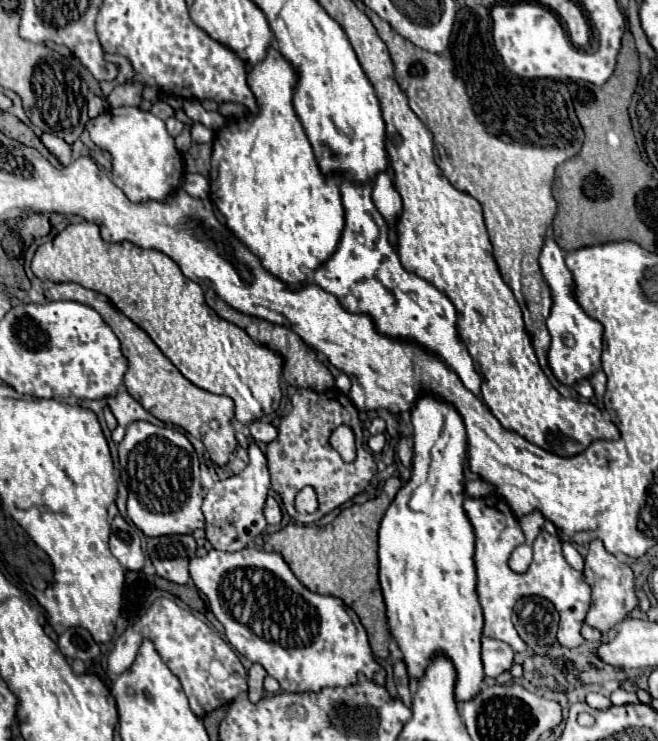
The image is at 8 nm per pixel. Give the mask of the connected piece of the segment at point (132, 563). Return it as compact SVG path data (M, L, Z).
M117 515L111 523L109 547L111 547L111 553L123 565L123 569L127 571L143 569L145 555L141 549L141 531L133 523L127 523L121 515Z

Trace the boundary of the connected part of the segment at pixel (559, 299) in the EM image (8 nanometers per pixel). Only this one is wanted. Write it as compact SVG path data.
M549 233L547 239L545 239L545 245L541 249L541 255L539 255L539 265L541 265L541 271L543 271L543 277L547 281L547 285L551 287L551 293L553 293L553 309L551 309L551 315L547 319L547 329L551 333L551 349L549 349L549 365L553 369L553 375L563 383L563 385L573 385L575 381L581 381L581 379L587 379L589 375L593 375L595 371L601 369L601 351L603 351L603 325L597 321L597 319L591 319L581 307L579 303L575 301L573 297L573 275L571 271L567 269L565 261L565 251L555 243L553 235Z

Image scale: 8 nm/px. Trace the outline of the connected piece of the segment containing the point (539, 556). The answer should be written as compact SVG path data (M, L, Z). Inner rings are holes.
M489 495L483 499L465 499L463 509L473 525L475 531L475 571L477 571L477 597L483 609L485 617L485 627L483 635L491 639L505 641L511 645L513 651L525 651L525 643L519 639L517 631L513 629L511 623L511 613L513 605L519 597L527 595L541 595L549 599L555 609L561 613L561 623L559 623L559 645L563 647L577 647L583 643L581 627L589 609L589 597L591 597L591 587L587 585L583 573L575 571L563 557L559 539L549 535L547 531L541 531L539 537L533 543L533 563L527 573L515 575L507 567L507 559L511 551L525 541L523 531L519 527L517 517L509 509L503 497L499 495Z

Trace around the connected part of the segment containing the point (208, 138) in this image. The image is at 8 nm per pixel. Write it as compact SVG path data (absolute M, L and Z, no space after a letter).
M195 123L195 125L191 127L191 141L193 141L193 143L211 143L211 141L213 141L213 131L207 129L207 127L201 125L201 123Z

